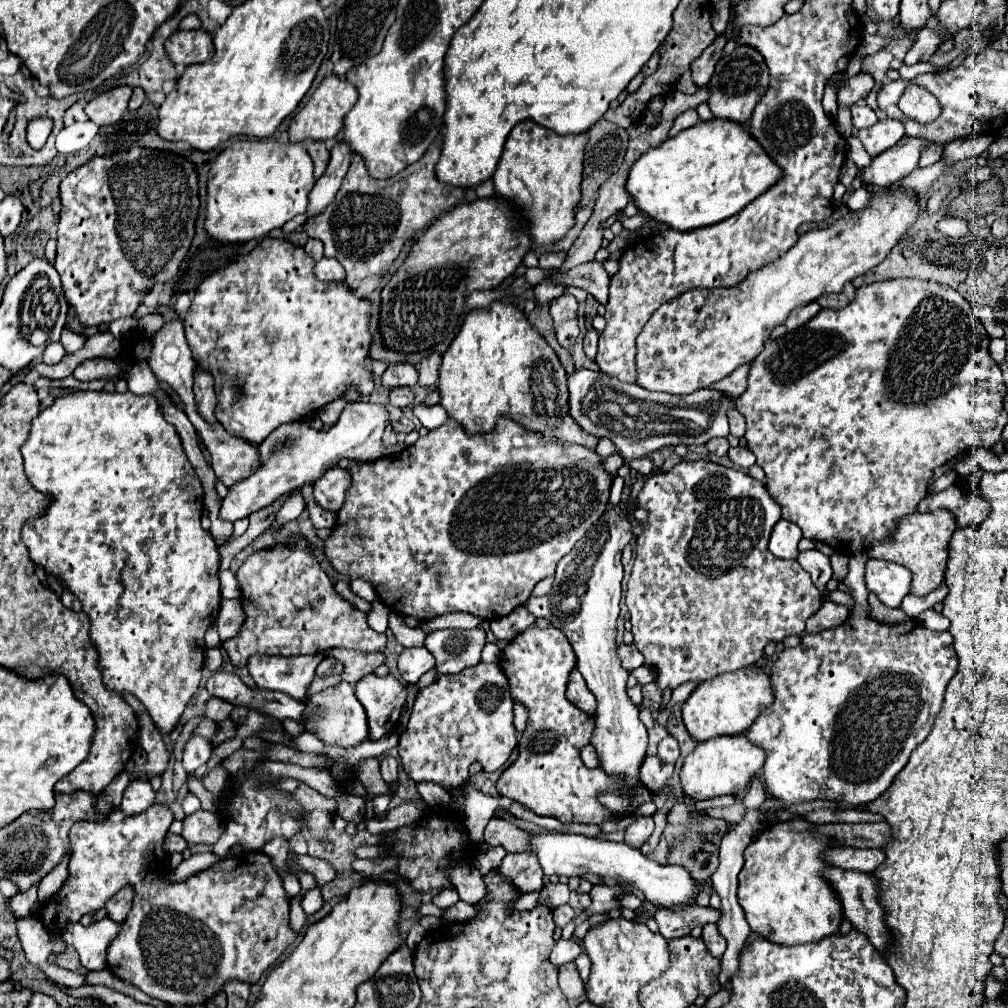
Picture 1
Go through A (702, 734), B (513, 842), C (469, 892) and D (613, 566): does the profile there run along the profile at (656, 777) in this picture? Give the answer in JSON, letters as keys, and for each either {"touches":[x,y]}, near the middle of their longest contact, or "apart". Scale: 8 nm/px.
{"A":"apart","B":"apart","C":"apart","D":{"touches":[639,772]}}

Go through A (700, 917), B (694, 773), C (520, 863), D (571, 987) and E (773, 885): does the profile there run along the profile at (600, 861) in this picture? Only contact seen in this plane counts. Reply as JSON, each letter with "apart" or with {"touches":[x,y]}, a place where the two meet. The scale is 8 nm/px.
{"A":{"touches":[665,907]},"B":"apart","C":{"touches":[537,858]},"D":"apart","E":"apart"}

